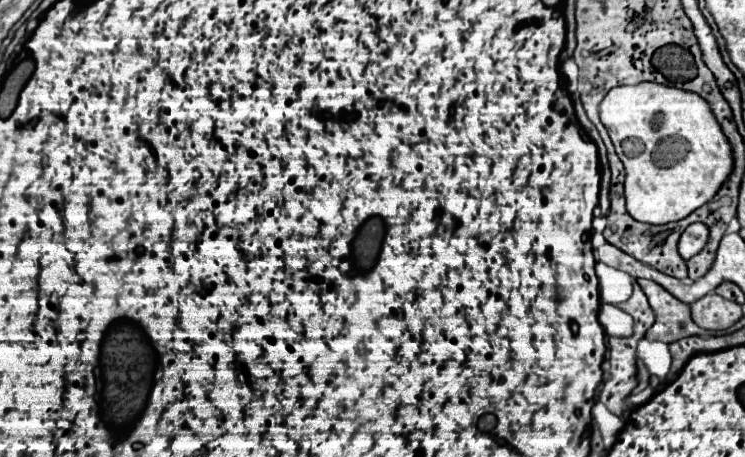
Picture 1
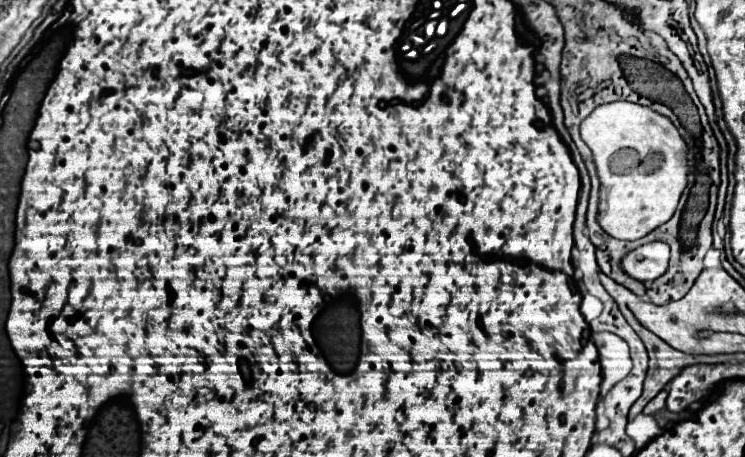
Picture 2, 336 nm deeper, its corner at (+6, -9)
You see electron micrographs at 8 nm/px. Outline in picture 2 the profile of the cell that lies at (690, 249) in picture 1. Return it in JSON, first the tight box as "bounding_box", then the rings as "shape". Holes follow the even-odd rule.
{"bounding_box":[621,241,669,283],"shape":[[[653,241],[629,251],[625,259],[621,259],[621,269],[631,279],[649,283],[667,271],[667,261],[669,261],[669,245],[663,241]]]}

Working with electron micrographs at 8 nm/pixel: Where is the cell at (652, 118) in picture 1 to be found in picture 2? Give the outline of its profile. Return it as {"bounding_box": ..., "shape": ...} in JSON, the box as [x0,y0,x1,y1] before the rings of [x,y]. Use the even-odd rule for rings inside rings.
{"bounding_box":[579,101,687,241],"shape":[[[615,101],[597,107],[581,123],[579,131],[581,139],[593,151],[593,161],[601,181],[597,223],[605,233],[609,233],[615,239],[635,241],[649,235],[653,229],[669,221],[669,217],[673,217],[679,197],[687,187],[687,143],[667,117],[643,105],[635,105],[629,101]]]}

